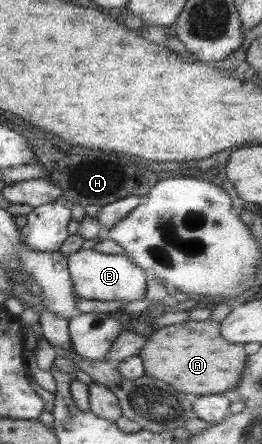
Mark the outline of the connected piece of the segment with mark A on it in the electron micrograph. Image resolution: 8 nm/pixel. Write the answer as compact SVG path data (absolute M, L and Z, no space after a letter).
M182 321L163 326L145 334L144 342L137 352L141 358L143 374L168 384L186 395L202 396L220 394L234 388L244 364L244 348L240 344L228 344L218 336L218 326L214 321Z

